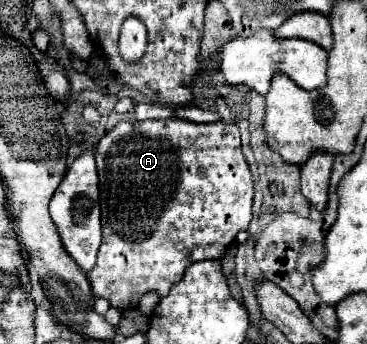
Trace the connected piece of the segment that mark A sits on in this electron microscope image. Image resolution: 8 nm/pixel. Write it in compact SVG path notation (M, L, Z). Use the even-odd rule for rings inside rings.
M181 118L119 122L99 140L95 156L103 244L97 254L97 264L87 278L93 296L109 300L109 304L121 312L139 308L141 298L149 292L165 298L189 264L221 258L231 242L235 242L235 236L249 228L253 216L253 176L242 153L236 124L195 124Z

